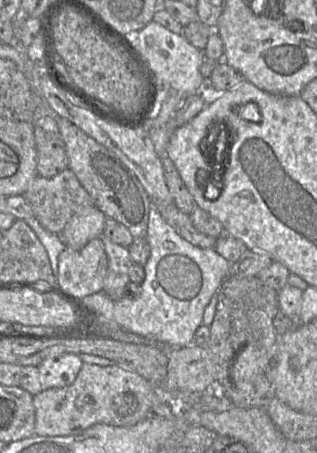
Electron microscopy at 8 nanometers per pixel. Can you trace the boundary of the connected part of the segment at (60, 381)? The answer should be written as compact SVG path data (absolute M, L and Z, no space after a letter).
M63 353L43 360L38 365L42 389L70 386L82 366L80 357L73 353Z

